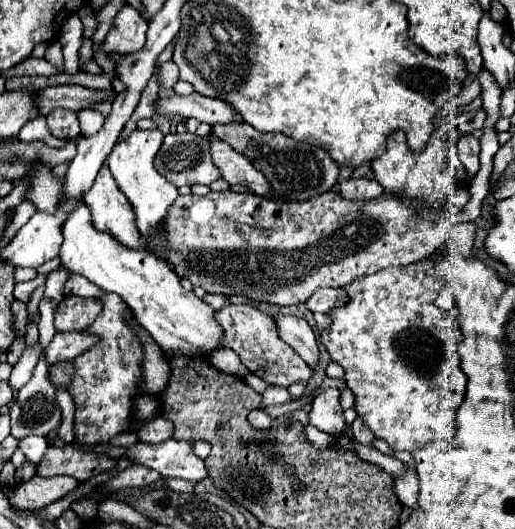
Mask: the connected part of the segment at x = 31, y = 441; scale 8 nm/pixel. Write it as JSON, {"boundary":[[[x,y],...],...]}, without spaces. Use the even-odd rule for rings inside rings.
{"boundary":[[[26,436],[20,440],[18,448],[26,454],[26,458],[34,464],[38,464],[38,460],[44,456],[46,448],[48,448],[48,442],[42,438],[42,436]]]}

